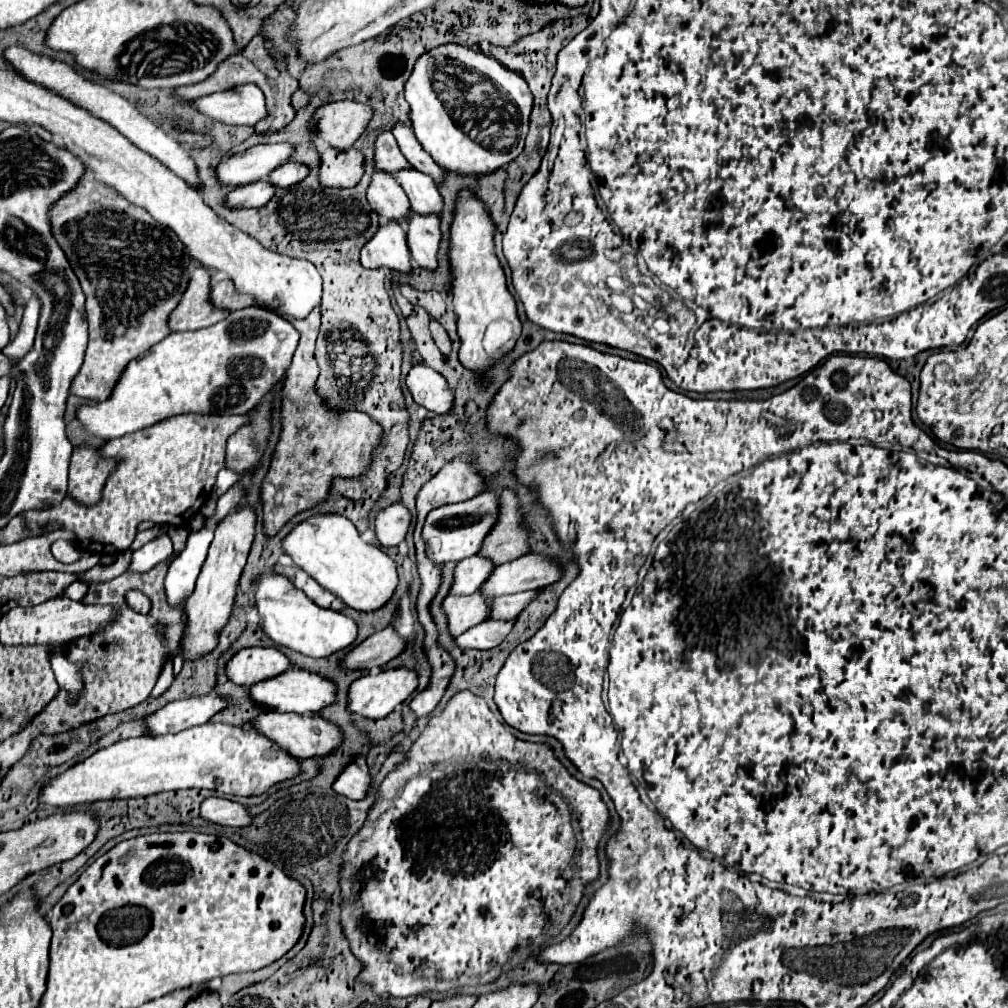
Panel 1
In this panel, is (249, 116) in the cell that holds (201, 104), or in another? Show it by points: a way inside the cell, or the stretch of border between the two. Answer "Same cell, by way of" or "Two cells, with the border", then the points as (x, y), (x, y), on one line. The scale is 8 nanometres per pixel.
Same cell, by way of (228, 110)

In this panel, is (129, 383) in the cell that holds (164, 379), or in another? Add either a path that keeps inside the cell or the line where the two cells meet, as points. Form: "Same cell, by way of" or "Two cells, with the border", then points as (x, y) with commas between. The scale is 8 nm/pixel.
Same cell, by way of (146, 390)

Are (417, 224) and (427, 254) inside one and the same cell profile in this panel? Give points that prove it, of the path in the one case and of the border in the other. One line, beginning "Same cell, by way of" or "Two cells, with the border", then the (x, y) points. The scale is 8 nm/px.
Same cell, by way of (420, 239)

